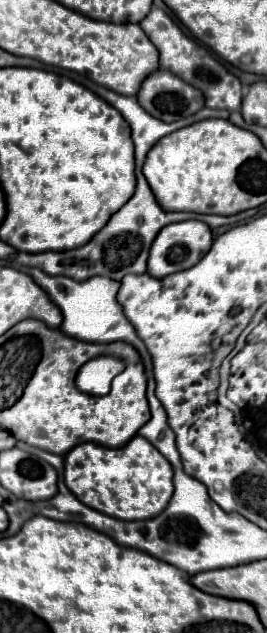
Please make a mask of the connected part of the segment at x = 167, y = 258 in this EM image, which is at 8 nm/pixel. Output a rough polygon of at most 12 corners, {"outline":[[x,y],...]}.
{"outline":[[168,224],[150,248],[154,278],[188,270],[210,252],[208,224]]}

